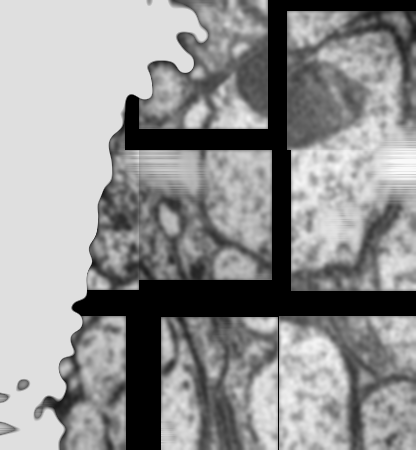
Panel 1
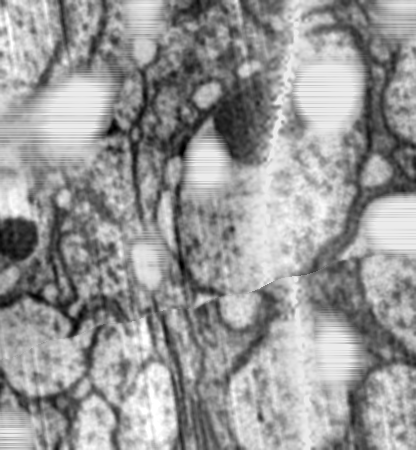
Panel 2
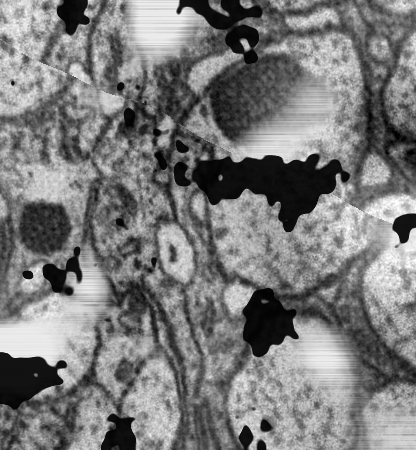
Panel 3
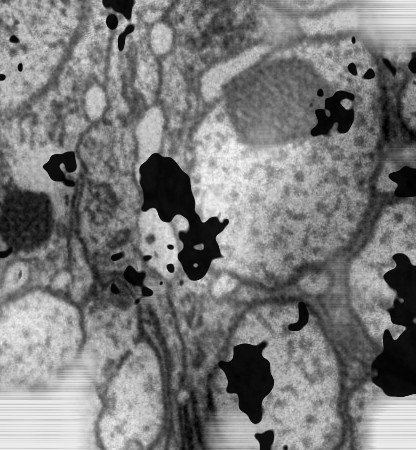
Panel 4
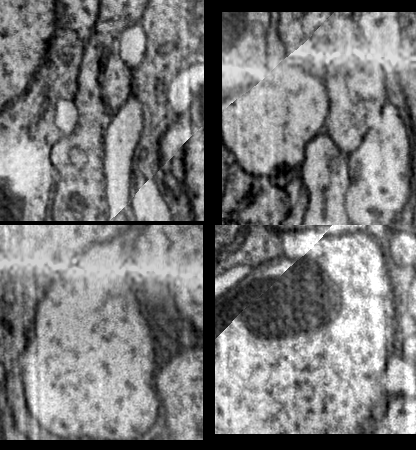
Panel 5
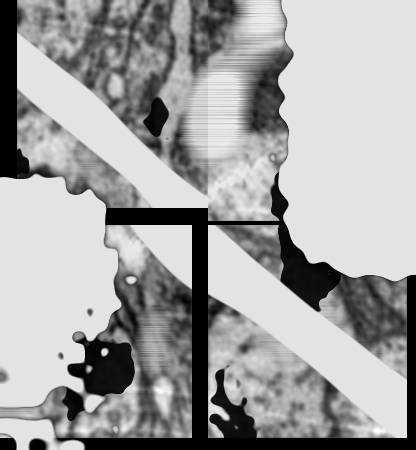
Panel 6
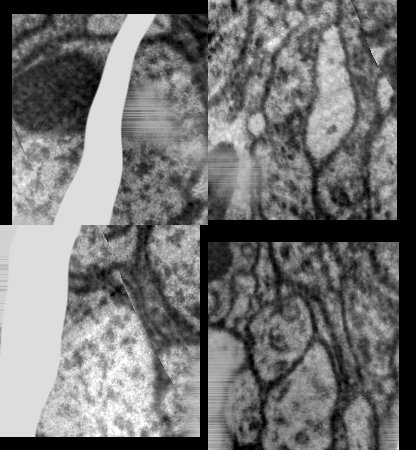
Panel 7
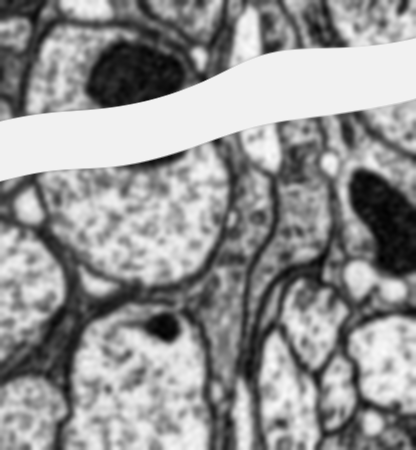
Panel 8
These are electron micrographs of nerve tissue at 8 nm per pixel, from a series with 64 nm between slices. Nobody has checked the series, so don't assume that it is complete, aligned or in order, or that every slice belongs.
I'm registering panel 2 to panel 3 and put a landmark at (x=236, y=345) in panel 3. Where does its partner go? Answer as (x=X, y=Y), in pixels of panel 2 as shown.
(x=235, y=344)

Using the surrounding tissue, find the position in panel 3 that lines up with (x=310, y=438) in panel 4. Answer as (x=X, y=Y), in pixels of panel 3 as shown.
(x=326, y=444)

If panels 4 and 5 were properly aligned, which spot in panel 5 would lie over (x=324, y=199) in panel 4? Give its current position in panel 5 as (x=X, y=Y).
(x=332, y=395)

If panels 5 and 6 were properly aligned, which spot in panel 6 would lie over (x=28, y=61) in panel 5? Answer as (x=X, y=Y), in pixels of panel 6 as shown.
(x=78, y=27)

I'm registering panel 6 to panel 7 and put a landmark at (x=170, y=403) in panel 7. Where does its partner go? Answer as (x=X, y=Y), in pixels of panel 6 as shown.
(x=340, y=401)

